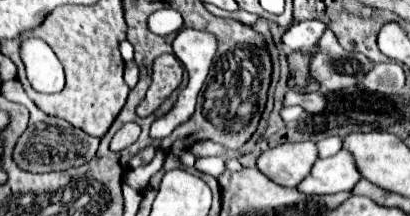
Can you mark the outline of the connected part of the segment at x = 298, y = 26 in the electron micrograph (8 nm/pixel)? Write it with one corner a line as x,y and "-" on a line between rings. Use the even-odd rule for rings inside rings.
299,21
287,29
287,33
283,35
283,43
293,51
313,51
325,29
327,27
323,25
323,21

